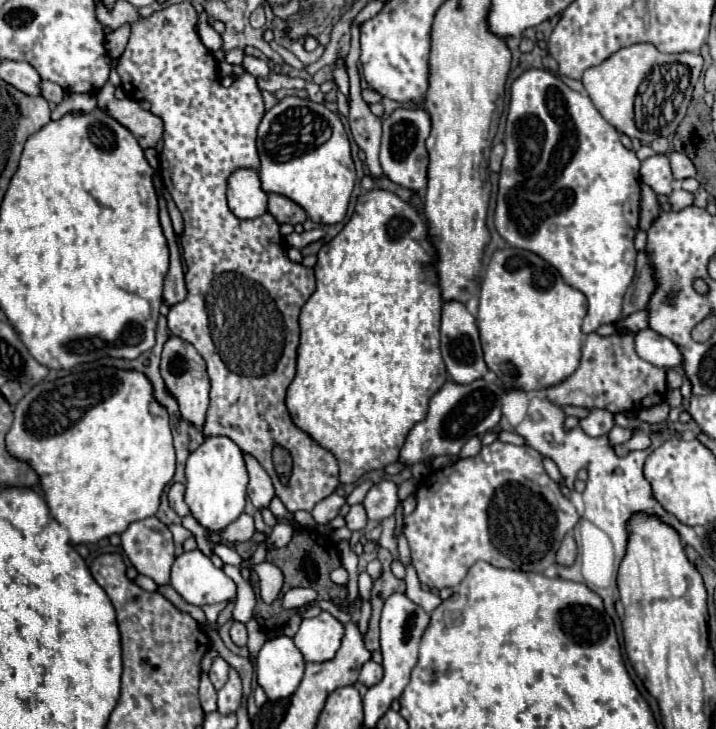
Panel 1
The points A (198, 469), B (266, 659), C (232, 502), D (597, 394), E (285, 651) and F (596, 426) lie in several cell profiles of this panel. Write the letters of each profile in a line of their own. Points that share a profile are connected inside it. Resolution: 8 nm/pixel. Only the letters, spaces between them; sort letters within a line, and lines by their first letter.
A C
B E
D
F

